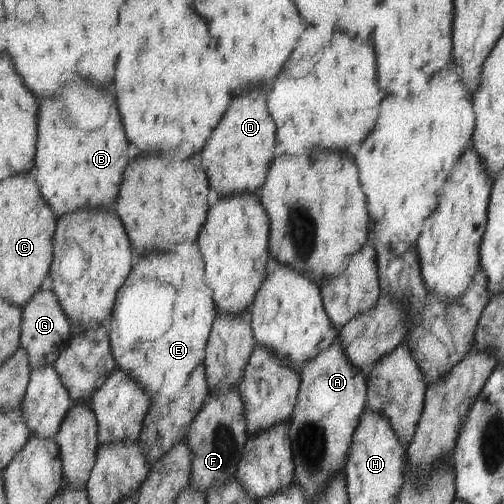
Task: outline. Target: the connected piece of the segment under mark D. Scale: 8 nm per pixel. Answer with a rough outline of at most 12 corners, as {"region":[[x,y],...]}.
{"region":[[263,88],[233,102],[201,166],[219,194],[257,193],[277,126]]}

